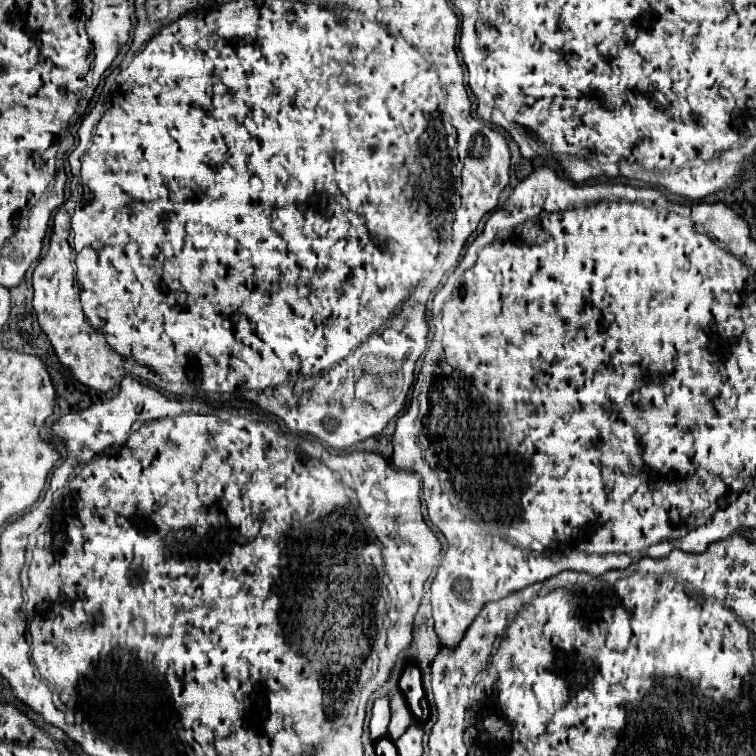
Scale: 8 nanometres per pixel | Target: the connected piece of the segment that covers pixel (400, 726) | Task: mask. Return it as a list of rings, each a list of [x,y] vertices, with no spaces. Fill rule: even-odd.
[[[397,692],[393,698],[391,698],[391,724],[389,724],[389,738],[391,740],[397,740],[405,730],[407,726],[413,722],[413,714],[407,706],[407,700],[403,696],[403,692]]]

